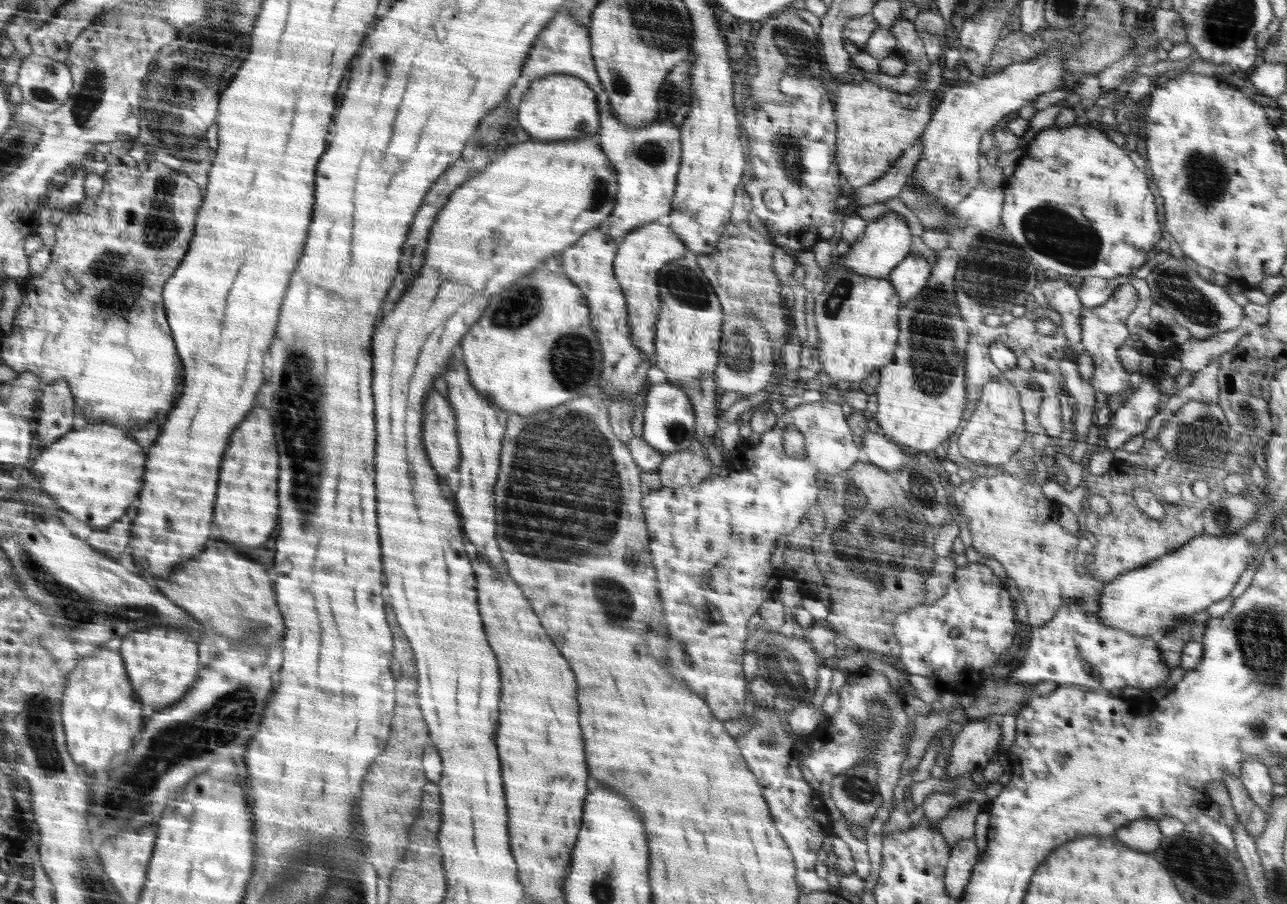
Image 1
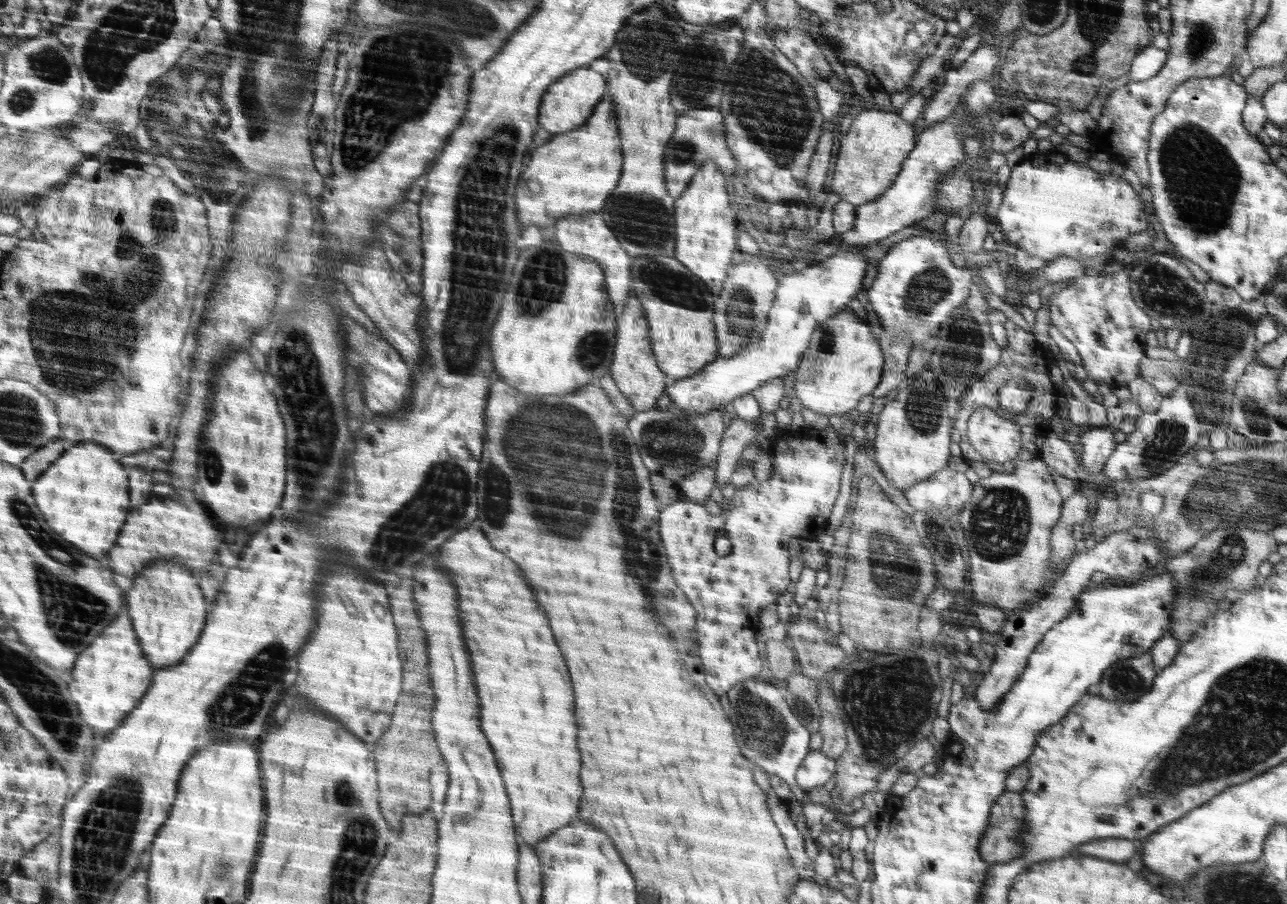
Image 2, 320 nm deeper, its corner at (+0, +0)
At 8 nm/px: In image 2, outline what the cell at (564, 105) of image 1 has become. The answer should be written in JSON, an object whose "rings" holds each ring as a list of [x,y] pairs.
{"rings":[[[584,68],[584,70],[574,70],[568,74],[568,78],[559,78],[560,82],[555,82],[543,97],[544,114],[540,114],[539,121],[552,135],[559,135],[578,129],[590,120],[591,114],[595,110],[596,104],[604,96],[606,90],[606,80],[598,72]]]}

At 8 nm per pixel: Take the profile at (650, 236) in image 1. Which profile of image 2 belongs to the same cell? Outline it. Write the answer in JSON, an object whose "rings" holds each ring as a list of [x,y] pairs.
{"rings":[[[632,292],[630,295],[623,313],[618,316],[619,332],[617,337],[619,342],[616,345],[615,361],[612,362],[611,366],[611,377],[622,394],[628,399],[628,402],[639,413],[655,409],[657,400],[662,397],[662,392],[664,392],[662,386],[664,386],[666,376],[657,365],[657,360],[652,351],[646,314],[644,314],[642,305],[635,293]]]}

